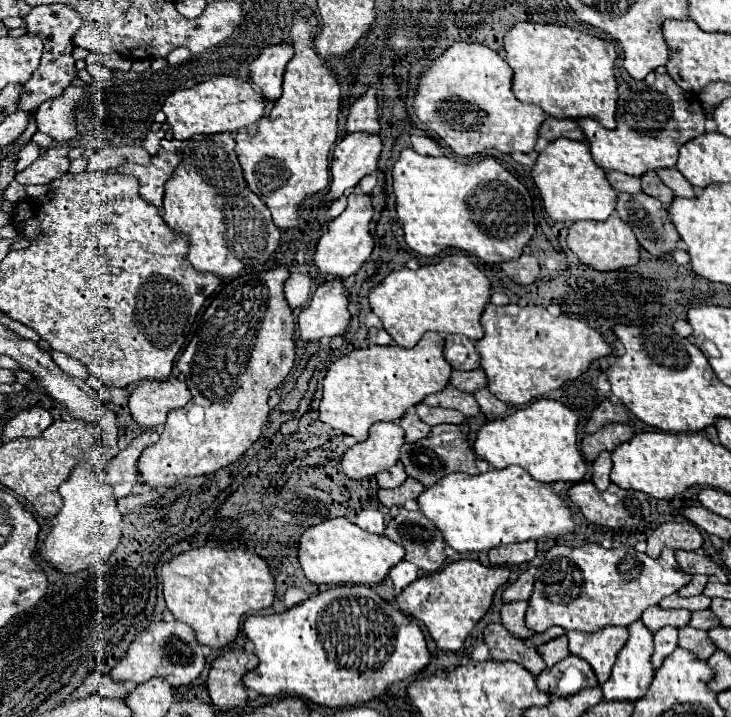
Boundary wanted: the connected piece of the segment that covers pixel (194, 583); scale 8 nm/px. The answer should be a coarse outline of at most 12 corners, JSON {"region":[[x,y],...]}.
{"region":[[194,548],[162,566],[164,600],[224,648],[274,602],[264,558]]}

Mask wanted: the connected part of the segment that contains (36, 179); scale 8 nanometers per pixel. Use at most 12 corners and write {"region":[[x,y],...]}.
{"region":[[72,144],[48,148],[30,168],[20,184],[48,184],[68,172]]}

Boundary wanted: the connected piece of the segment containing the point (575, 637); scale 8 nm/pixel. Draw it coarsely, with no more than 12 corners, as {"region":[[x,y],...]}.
{"region":[[628,628],[568,632],[570,652],[604,684]]}

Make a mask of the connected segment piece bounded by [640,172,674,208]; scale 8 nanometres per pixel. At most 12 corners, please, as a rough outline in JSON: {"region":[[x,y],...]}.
{"region":[[646,172],[644,194],[658,198],[664,208],[674,200],[674,192],[656,176]]}

